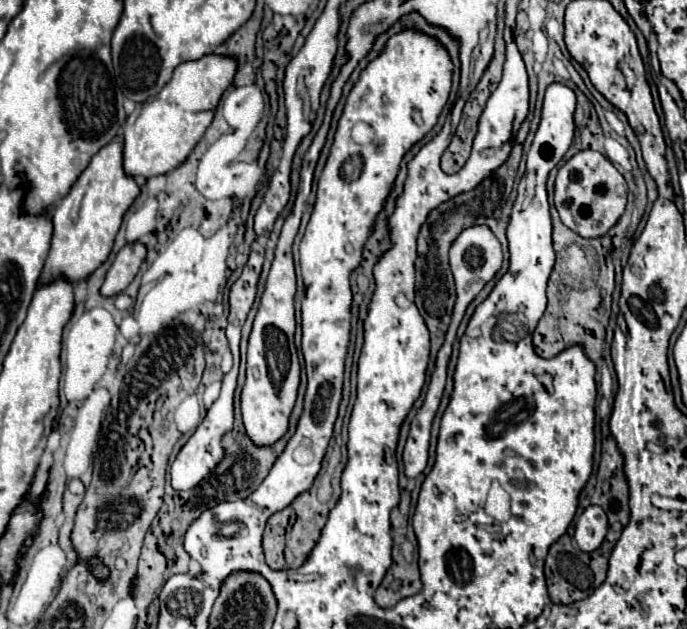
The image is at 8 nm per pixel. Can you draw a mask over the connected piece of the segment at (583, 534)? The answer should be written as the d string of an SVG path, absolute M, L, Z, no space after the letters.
M589 506L575 522L575 542L583 552L593 552L601 546L607 534L607 516L599 506Z

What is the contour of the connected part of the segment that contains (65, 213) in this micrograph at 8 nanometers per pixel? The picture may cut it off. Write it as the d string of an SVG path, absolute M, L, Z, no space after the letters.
M117 136L109 146L101 148L81 172L69 194L53 208L53 240L41 274L41 282L49 282L63 274L71 282L87 278L101 262L107 260L115 234L119 232L125 212L139 196L139 184L123 170L123 140Z

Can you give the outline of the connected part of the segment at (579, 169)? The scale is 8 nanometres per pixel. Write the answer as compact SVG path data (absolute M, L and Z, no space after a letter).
M595 150L577 152L571 160L567 160L557 174L555 180L555 208L561 216L561 222L577 232L583 238L599 238L607 234L627 204L627 182L621 172L611 164L607 156Z

